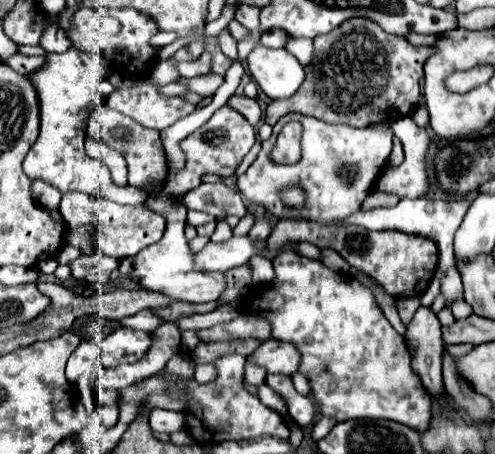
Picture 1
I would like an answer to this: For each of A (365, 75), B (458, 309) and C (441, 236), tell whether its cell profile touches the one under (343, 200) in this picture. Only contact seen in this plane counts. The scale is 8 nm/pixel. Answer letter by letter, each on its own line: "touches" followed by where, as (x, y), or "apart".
A: touches (323, 120)
B: apart
C: touches (348, 216)

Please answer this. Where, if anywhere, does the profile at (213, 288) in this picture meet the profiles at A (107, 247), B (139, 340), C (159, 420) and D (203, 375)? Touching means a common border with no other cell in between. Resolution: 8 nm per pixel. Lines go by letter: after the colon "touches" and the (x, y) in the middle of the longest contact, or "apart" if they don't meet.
A: touches (152, 242)
B: apart
C: apart
D: apart

